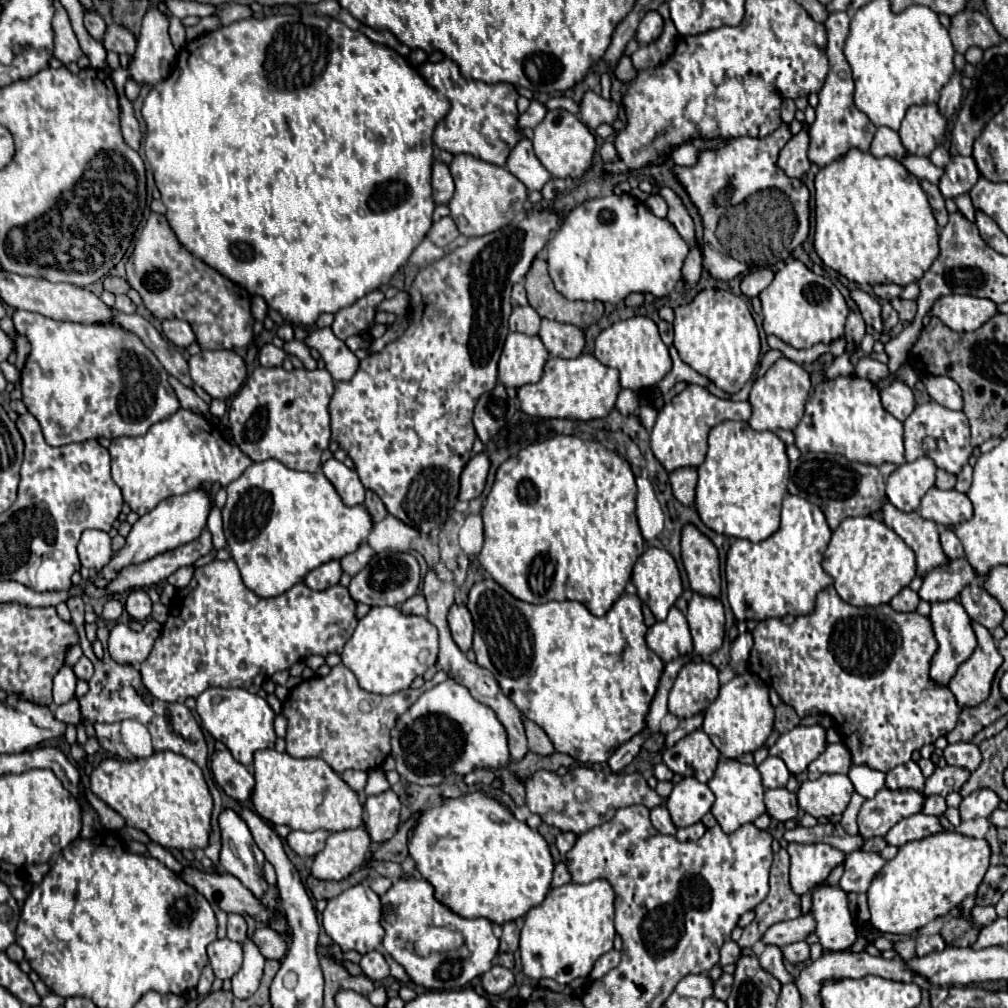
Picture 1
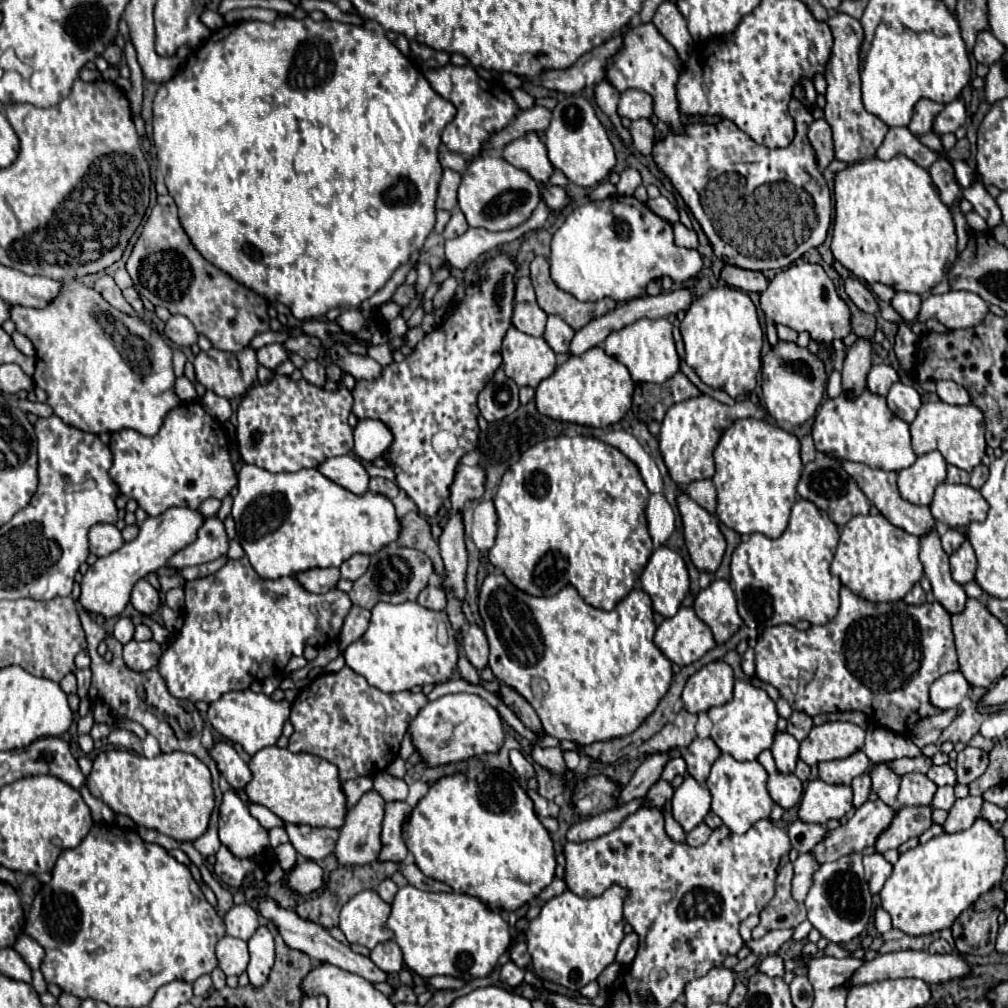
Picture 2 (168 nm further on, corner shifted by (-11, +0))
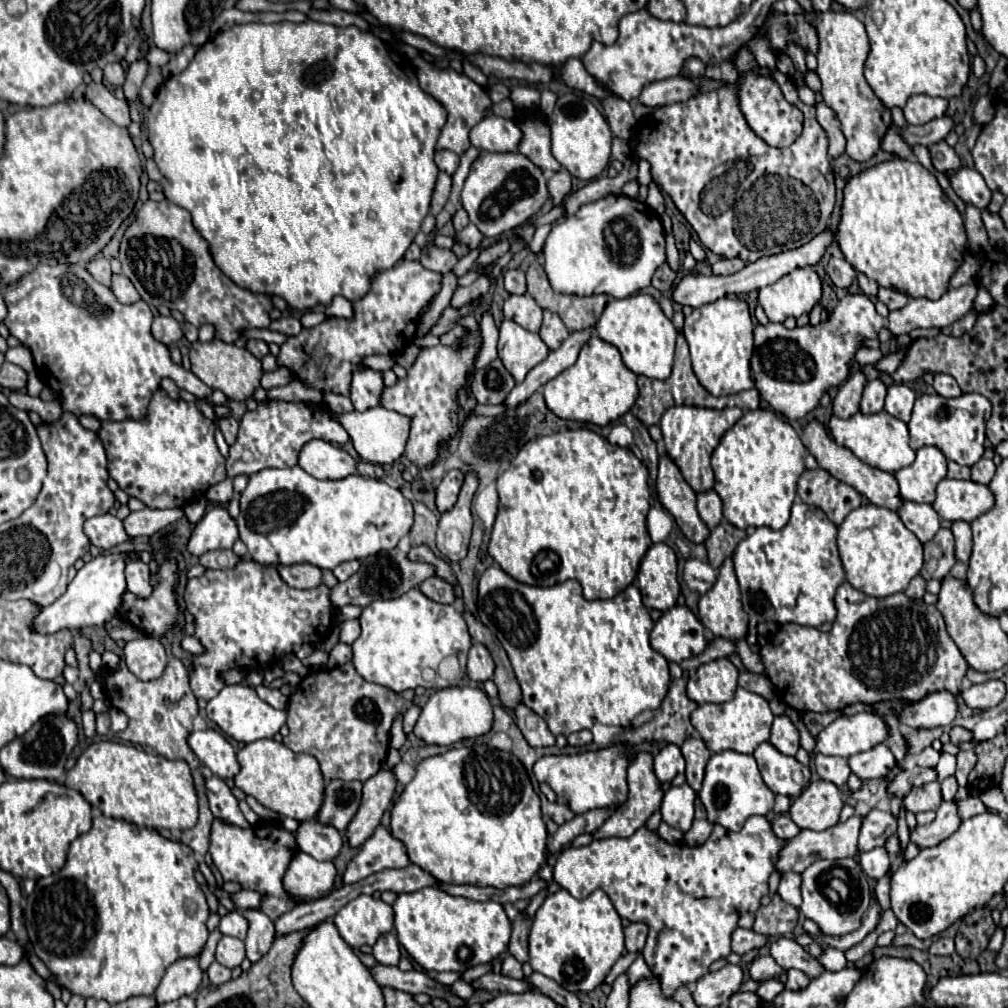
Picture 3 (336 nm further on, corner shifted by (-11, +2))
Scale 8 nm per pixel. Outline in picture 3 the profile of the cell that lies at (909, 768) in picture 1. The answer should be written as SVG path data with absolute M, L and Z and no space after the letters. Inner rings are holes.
M929 782L919 788L913 788L911 794L903 800L903 808L911 810L913 814L925 810L937 810L941 806L941 786L939 782Z

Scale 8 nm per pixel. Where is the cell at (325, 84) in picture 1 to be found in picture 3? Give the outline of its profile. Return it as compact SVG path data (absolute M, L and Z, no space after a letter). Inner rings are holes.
M283 20L277 24L237 24L209 38L183 72L167 78L159 86L157 98L147 116L147 132L155 150L155 164L161 176L167 180L163 182L165 198L191 214L193 226L211 244L211 254L221 272L241 288L259 294L281 296L291 308L305 312L315 304L327 306L333 296L345 296L351 302L363 298L371 288L371 280L403 258L405 250L419 232L423 218L429 212L433 186L439 174L433 162L433 152L445 120L445 108L419 88L411 66L407 66L399 54L387 48L379 36L361 32L355 26L337 28L313 20L303 24Z

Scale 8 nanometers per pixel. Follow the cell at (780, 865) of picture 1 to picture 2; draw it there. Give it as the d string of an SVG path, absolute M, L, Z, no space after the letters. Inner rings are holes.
M787 862L777 876L777 888L773 900L767 908L761 910L761 922L753 930L753 938L761 938L777 928L797 928L805 918L805 904L797 902L791 896L791 880L793 880L793 864Z

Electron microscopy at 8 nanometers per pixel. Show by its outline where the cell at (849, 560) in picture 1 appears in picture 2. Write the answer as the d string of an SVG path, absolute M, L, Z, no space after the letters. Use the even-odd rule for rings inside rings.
M853 516L841 532L835 560L831 564L831 574L835 574L843 586L853 590L853 594L869 602L903 600L903 596L913 588L913 584L923 578L919 550L919 538L893 526L885 516Z

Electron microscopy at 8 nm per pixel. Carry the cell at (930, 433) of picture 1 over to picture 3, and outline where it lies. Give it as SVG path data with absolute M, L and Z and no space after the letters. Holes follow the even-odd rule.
M921 394L915 400L915 408L909 420L911 448L937 446L947 460L961 466L973 466L983 456L985 442L985 416L991 414L991 404L981 394L961 394L957 398L943 398L939 394Z

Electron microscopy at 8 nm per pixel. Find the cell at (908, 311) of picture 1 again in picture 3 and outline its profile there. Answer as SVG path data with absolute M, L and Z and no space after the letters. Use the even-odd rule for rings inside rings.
M879 288L877 292L877 300L883 302L889 310L897 310L897 308L903 308L909 300L907 294L899 292L899 290L891 290L891 288Z

